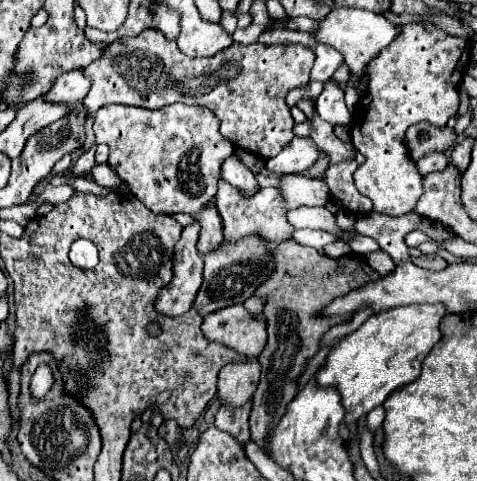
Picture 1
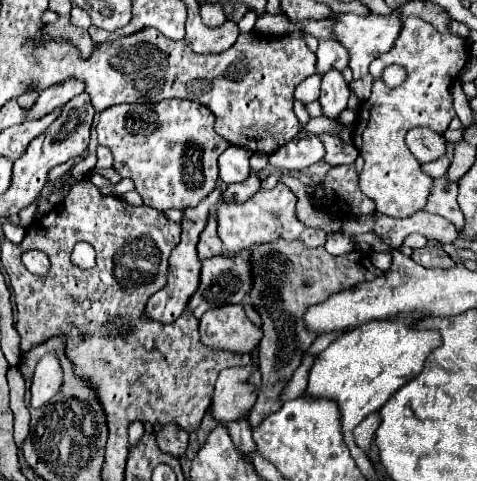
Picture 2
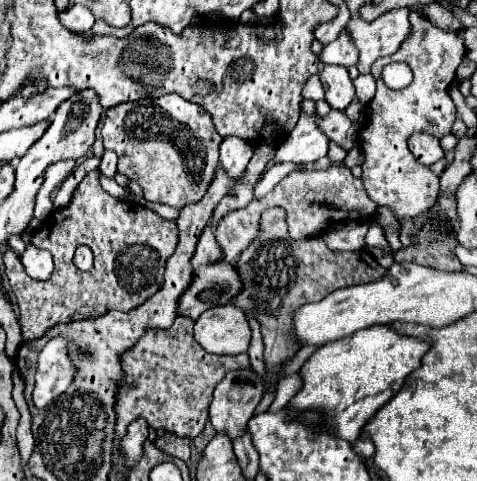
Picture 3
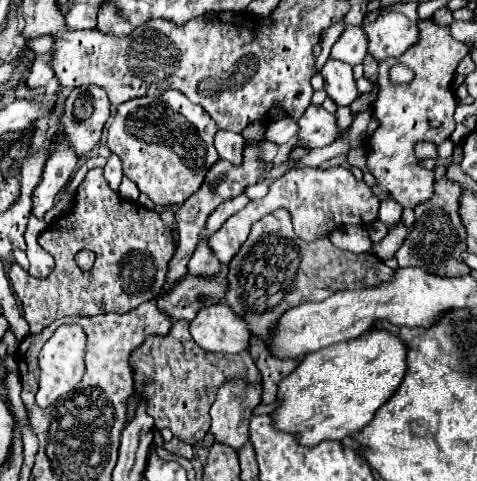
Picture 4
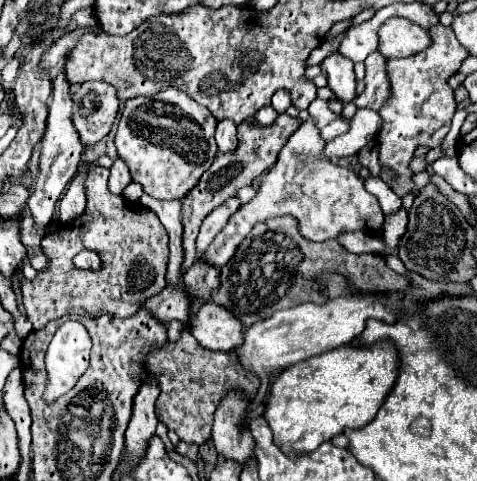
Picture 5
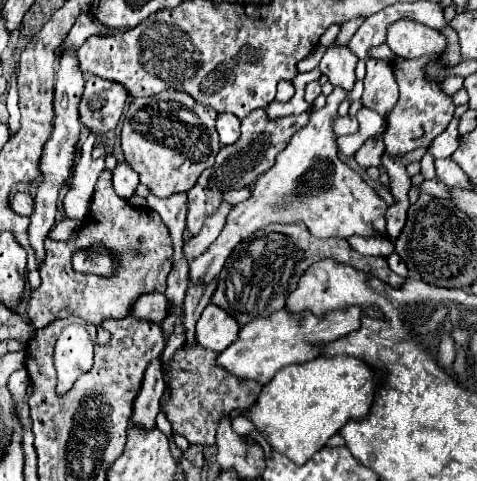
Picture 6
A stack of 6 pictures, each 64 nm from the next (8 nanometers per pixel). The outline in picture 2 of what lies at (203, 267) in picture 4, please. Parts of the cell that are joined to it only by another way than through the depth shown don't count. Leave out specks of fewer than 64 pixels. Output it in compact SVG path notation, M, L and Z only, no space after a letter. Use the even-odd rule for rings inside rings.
M210 216L204 232L200 234L198 258L200 258L200 260L206 260L206 258L220 256L220 254L224 254L224 246L220 244L220 238L218 238L218 234L216 234L216 218Z

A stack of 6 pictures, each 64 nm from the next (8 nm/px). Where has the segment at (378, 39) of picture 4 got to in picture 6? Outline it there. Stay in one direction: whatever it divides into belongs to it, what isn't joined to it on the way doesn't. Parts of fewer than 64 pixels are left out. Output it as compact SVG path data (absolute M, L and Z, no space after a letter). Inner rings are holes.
M400 20L388 28L386 44L400 58L420 58L440 56L448 46L448 40L440 30L428 28L414 20Z

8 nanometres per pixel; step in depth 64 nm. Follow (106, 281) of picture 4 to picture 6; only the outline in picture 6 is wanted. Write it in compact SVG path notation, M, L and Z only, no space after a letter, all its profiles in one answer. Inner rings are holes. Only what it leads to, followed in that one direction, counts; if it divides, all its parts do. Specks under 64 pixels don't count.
M104 170L98 178L92 202L90 220L84 222L76 240L46 240L48 260L40 268L42 286L30 292L28 316L34 328L44 328L52 320L78 316L88 324L102 324L104 318L124 318L130 314L130 306L142 294L164 292L166 276L172 270L172 238L168 226L160 220L158 212L150 208L132 208L126 198L120 198L112 188L112 172ZM92 244L106 246L118 260L118 270L112 278L94 274L78 274L72 270L70 258L74 250L88 248Z

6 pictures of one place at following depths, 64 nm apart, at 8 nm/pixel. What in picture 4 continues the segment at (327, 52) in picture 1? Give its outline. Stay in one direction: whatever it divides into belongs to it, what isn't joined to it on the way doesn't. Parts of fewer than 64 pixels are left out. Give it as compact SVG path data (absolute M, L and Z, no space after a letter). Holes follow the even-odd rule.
M362 24L358 26L348 26L338 42L332 46L330 58L348 62L348 64L362 64L362 60L368 54L368 34L364 32Z

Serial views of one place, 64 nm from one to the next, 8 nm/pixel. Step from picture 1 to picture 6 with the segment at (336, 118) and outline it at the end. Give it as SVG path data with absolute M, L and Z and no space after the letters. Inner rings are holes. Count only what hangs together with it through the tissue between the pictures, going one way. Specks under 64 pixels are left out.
M332 44L322 62L320 62L320 70L322 74L328 76L328 80L334 84L334 86L342 86L346 90L352 90L354 82L356 82L356 76L354 76L354 68L358 64L358 56L344 44Z

